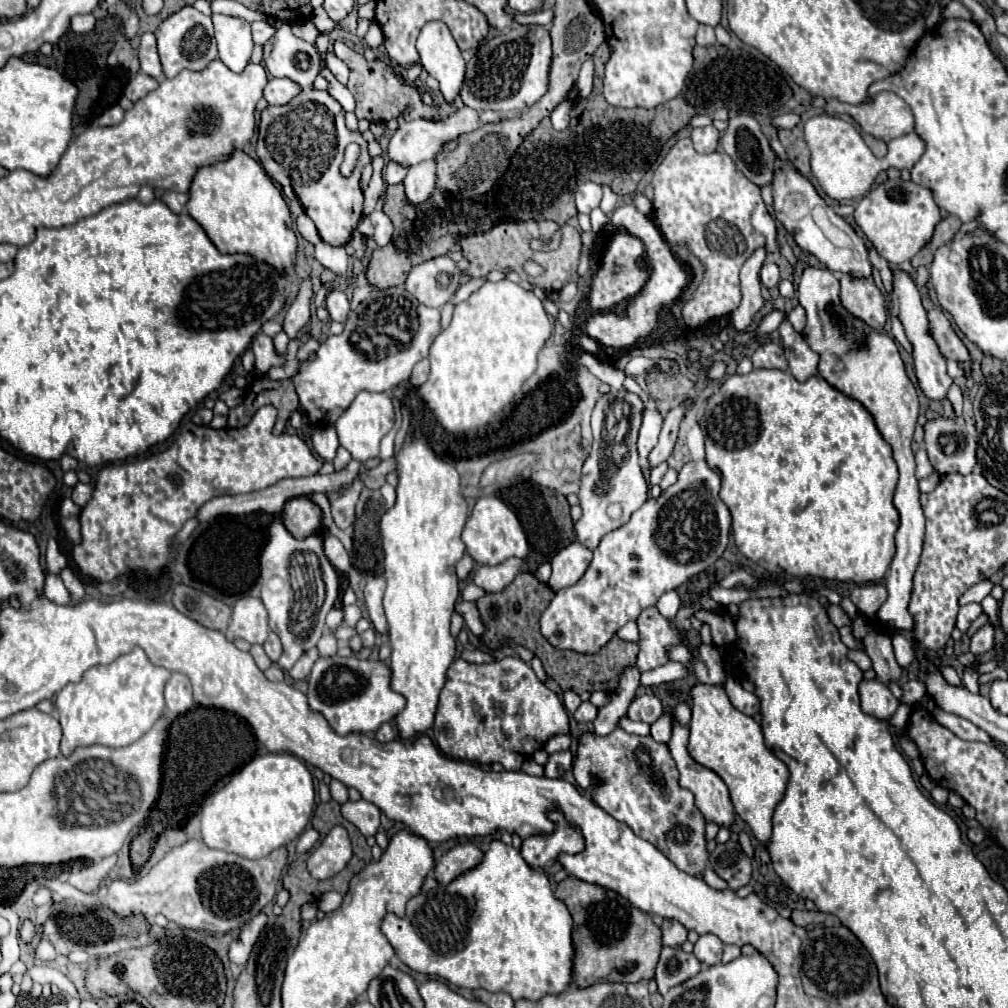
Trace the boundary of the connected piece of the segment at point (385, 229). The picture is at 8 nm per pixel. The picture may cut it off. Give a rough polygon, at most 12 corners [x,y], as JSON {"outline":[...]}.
{"outline":[[375,210],[369,218],[375,228],[377,246],[391,240],[393,226],[389,216]]}

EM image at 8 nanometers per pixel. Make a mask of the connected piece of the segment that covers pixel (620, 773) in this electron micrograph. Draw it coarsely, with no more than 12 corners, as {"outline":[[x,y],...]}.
{"outline":[[585,732],[573,776],[679,870],[705,818],[665,744]]}

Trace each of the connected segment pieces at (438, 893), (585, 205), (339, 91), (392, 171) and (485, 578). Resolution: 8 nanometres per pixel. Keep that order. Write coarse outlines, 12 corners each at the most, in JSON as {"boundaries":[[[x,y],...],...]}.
{"boundaries":[[[491,842],[381,930],[411,970],[515,1002],[573,980],[545,872]],[[585,182],[575,192],[575,206],[589,214],[601,202],[601,184]],[[327,68],[321,74],[329,80],[329,94],[345,112],[355,110],[353,94],[335,80]],[[389,162],[383,180],[387,186],[399,184],[407,170]],[[509,558],[479,566],[473,582],[485,592],[501,592],[515,580],[523,562]]]}

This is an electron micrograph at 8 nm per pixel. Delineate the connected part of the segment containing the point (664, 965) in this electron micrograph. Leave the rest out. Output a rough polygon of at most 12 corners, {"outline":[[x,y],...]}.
{"outline":[[663,948],[659,992],[693,978],[701,964],[681,948]]}

